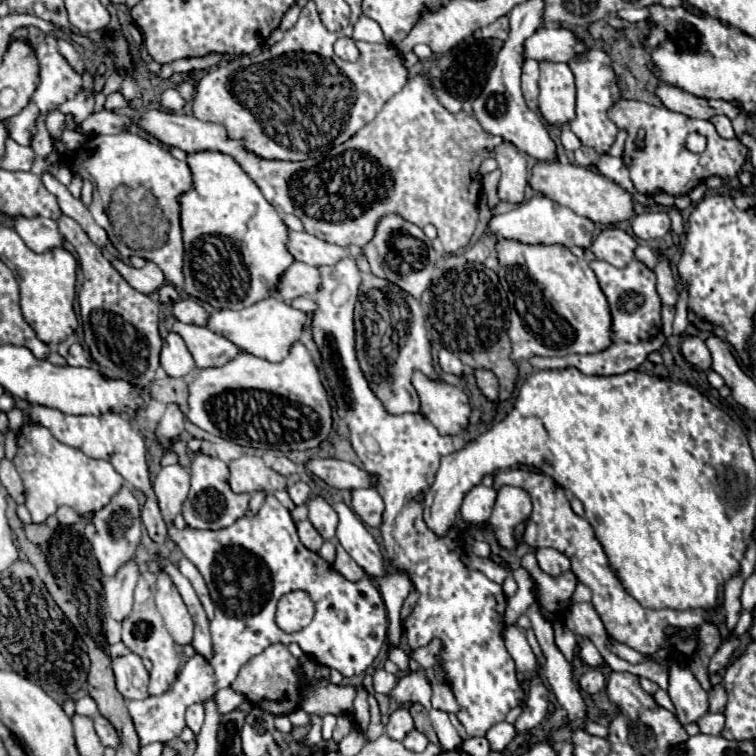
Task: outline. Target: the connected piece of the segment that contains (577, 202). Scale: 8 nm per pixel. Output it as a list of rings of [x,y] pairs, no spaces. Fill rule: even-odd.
[[[537,161],[531,167],[529,185],[535,191],[543,193],[545,197],[553,199],[555,203],[569,207],[577,215],[589,217],[591,221],[597,221],[603,225],[619,223],[633,215],[633,197],[625,189],[621,189],[619,185],[615,185],[613,181],[597,173],[595,169],[585,169],[573,163],[559,163],[559,161]]]

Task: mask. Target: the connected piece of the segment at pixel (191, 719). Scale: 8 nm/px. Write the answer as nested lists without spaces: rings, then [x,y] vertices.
[[[203,704],[191,705],[187,709],[187,727],[193,731],[193,733],[199,733],[201,731],[201,725],[205,720],[205,710]]]

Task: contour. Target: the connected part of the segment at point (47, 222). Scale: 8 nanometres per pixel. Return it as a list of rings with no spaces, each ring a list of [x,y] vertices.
[[[19,215],[19,217],[13,217],[11,221],[13,221],[13,229],[17,231],[17,235],[35,253],[49,251],[49,249],[59,247],[63,243],[63,239],[57,231],[57,223],[53,219]]]

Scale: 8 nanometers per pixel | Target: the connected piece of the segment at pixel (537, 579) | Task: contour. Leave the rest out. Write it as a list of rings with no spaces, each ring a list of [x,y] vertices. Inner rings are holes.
[[[527,553],[521,559],[521,565],[529,571],[529,575],[533,577],[533,583],[537,585],[537,603],[539,603],[539,609],[543,611],[543,617],[551,623],[555,619],[565,621],[571,605],[571,595],[579,583],[573,571],[567,571],[559,577],[551,577],[545,571],[541,571],[533,553]]]

